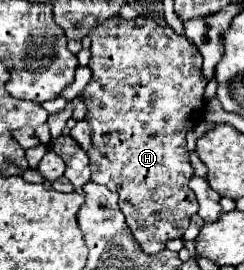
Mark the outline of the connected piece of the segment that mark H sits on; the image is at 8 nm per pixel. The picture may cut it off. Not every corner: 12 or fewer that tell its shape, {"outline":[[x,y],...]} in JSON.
{"outline":[[108,18],[82,92],[92,182],[142,252],[198,212],[202,56]]}

